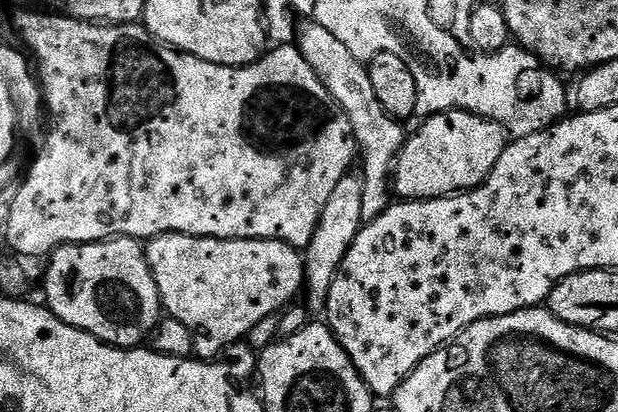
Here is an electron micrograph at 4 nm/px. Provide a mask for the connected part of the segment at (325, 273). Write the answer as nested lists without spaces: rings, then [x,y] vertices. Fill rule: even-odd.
[[[347,174],[336,184],[331,198],[324,204],[324,210],[320,214],[320,221],[313,233],[312,240],[309,241],[304,251],[304,292],[307,293],[308,298],[306,306],[311,313],[321,313],[325,309],[328,289],[332,286],[332,280],[342,266],[343,258],[347,254],[352,240],[355,239],[364,224],[362,221],[363,186],[361,179],[357,175],[354,176]]]

